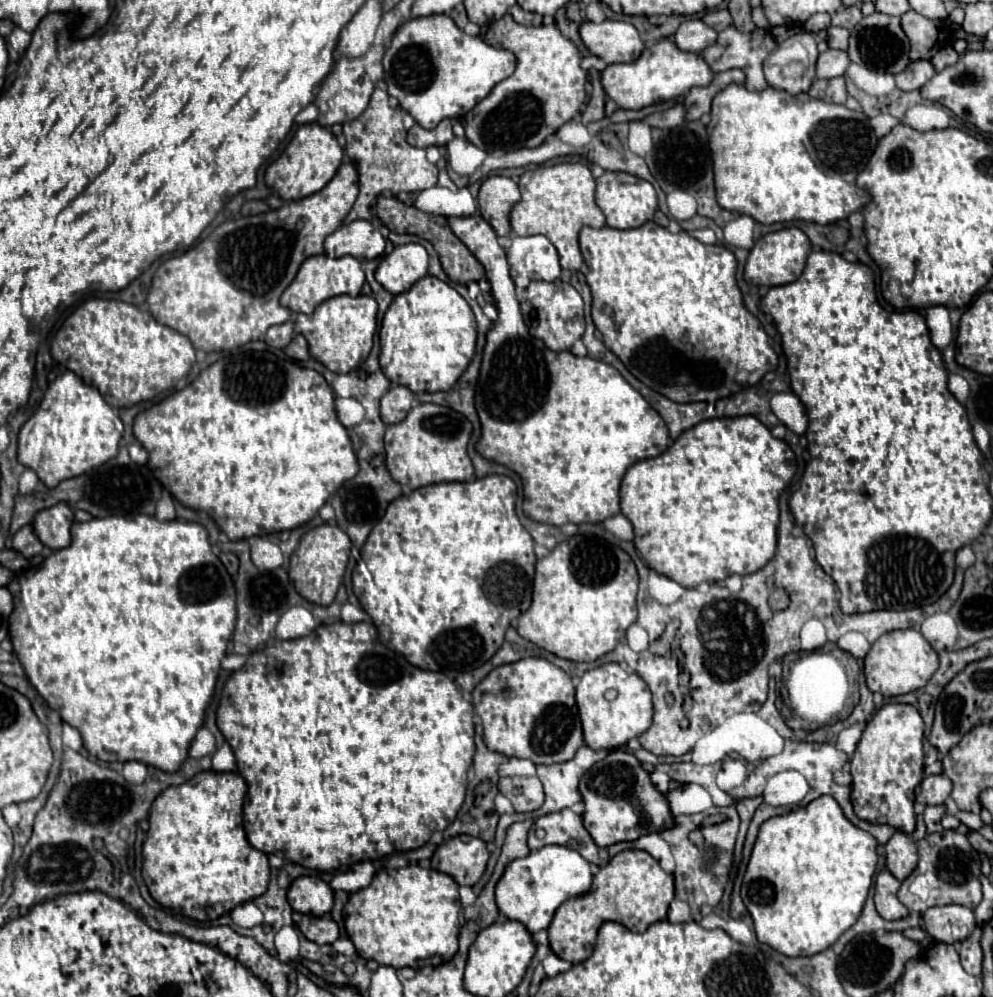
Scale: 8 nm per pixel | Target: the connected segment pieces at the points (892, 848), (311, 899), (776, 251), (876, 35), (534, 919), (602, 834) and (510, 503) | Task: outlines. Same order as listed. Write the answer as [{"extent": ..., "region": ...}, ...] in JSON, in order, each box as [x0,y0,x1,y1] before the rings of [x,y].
[{"extent":[886,831,916,881],"region":[[[896,831],[886,843],[886,867],[898,881],[904,881],[914,871],[916,863],[916,845],[906,833]]]},{"extent":[288,877,332,917],"region":[[[298,877],[288,889],[288,903],[298,913],[322,917],[330,913],[332,899],[332,889],[318,877]]]},{"extent":[744,227,810,287],"region":[[[786,227],[774,233],[768,233],[760,237],[754,247],[750,249],[746,267],[744,267],[744,281],[758,287],[774,287],[774,285],[786,285],[796,281],[802,275],[806,257],[810,253],[810,241],[798,227]]]},{"extent":[848,13,912,73],"region":[[[872,13],[868,17],[864,17],[850,35],[850,47],[848,47],[848,55],[854,63],[868,67],[868,69],[876,69],[876,71],[886,71],[886,73],[900,73],[904,71],[912,59],[910,59],[910,43],[908,37],[904,35],[904,29],[900,25],[900,17],[892,17],[892,15],[884,15],[884,13]]]},{"extent":[496,845,592,935],"region":[[[546,845],[522,859],[508,863],[500,883],[496,885],[496,905],[500,915],[506,919],[524,923],[524,927],[534,935],[548,929],[554,911],[570,897],[584,895],[592,885],[590,863],[574,849],[562,845]]]},{"extent":[578,749,672,847],"region":[[[622,749],[610,751],[606,759],[590,767],[582,775],[578,789],[584,801],[582,823],[598,847],[610,847],[620,841],[634,841],[646,833],[660,833],[668,829],[668,821],[672,827],[666,797],[656,791],[640,761]]]},{"extent":[352,475,536,679],"region":[[[486,475],[481,479],[472,479],[466,482],[426,485],[426,487],[412,491],[410,495],[402,495],[402,497],[394,499],[388,505],[384,517],[372,529],[364,547],[360,549],[361,559],[352,575],[353,591],[360,599],[360,605],[364,607],[364,611],[368,613],[376,625],[378,635],[380,635],[380,643],[384,643],[388,649],[404,655],[412,665],[416,665],[420,669],[428,669],[428,671],[442,671],[452,679],[456,679],[460,673],[472,671],[478,665],[486,663],[500,649],[500,645],[504,641],[504,633],[510,627],[512,619],[516,619],[520,613],[524,613],[530,607],[534,563],[536,563],[534,541],[532,541],[530,533],[520,525],[516,511],[514,511],[514,503],[516,503],[516,483],[506,475]]]}]

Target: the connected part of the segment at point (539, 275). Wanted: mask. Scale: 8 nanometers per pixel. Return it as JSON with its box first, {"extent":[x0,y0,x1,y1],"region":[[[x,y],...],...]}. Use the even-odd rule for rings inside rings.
{"extent":[506,235,560,289],"region":[[[514,235],[506,257],[518,289],[526,289],[530,281],[556,281],[560,277],[558,251],[544,235]]]}

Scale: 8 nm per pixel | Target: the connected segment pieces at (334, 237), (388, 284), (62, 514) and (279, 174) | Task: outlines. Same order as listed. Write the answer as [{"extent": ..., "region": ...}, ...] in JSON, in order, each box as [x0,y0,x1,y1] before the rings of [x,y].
[{"extent":[324,219,386,261],"region":[[[356,219],[352,223],[340,225],[334,233],[330,233],[324,241],[324,249],[328,257],[344,257],[352,255],[358,261],[372,261],[382,257],[386,241],[378,229],[370,225],[370,221]]]},{"extent":[376,243,428,295],"region":[[[406,243],[392,249],[390,255],[380,259],[380,267],[376,269],[376,281],[386,289],[392,291],[392,295],[408,291],[420,277],[428,273],[428,253],[420,243]]]},{"extent":[32,503,74,549],"region":[[[58,503],[50,509],[42,509],[34,515],[32,527],[36,537],[50,549],[64,549],[70,545],[70,525],[74,521],[72,509],[66,503]]]},{"extent":[266,123,344,201],"region":[[[318,123],[302,125],[296,131],[296,135],[290,139],[290,143],[286,145],[284,153],[268,167],[266,183],[268,183],[268,187],[276,189],[282,199],[292,201],[292,199],[302,199],[302,197],[314,195],[336,175],[338,167],[342,165],[342,155],[344,155],[344,151],[338,145],[338,141],[330,129],[320,127]]]}]

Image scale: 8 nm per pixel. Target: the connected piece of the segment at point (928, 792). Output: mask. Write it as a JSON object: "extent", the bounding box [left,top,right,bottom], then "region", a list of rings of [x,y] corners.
{"extent":[920,775,952,805],"region":[[[928,775],[920,783],[920,793],[926,805],[942,805],[952,793],[952,781],[946,775]]]}

